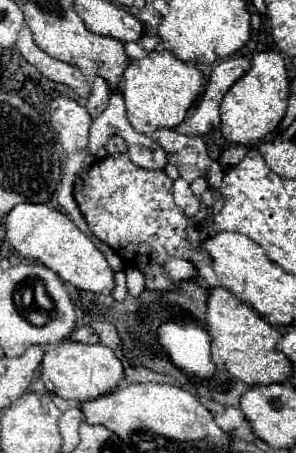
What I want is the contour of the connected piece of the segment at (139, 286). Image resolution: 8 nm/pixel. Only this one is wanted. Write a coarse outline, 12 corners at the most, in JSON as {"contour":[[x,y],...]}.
{"contour":[[127,268],[127,288],[131,296],[145,290],[143,272]]}

